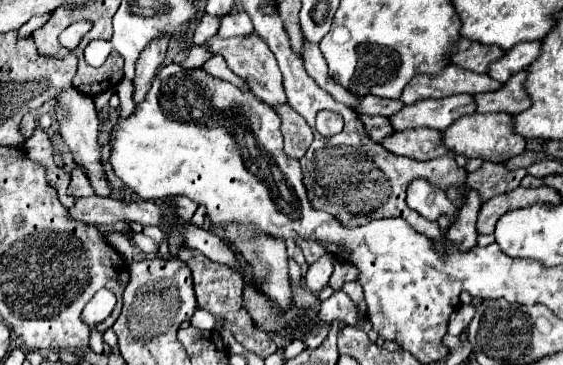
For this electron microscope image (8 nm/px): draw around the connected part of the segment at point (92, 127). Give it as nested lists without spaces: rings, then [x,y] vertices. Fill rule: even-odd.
[[[69,89],[69,91],[63,91],[61,93],[61,99],[57,99],[57,123],[59,123],[59,133],[65,141],[65,145],[69,147],[69,151],[73,153],[73,161],[77,165],[81,165],[89,179],[91,179],[91,187],[95,191],[95,195],[99,197],[111,197],[111,187],[109,187],[109,181],[107,181],[107,173],[105,173],[105,165],[103,165],[103,155],[101,155],[101,147],[97,143],[97,133],[99,133],[99,119],[97,119],[97,113],[95,113],[95,105],[93,105],[93,99],[89,95],[83,95],[81,91],[77,89]],[[61,109],[67,109],[69,115],[65,117],[61,113]]]

